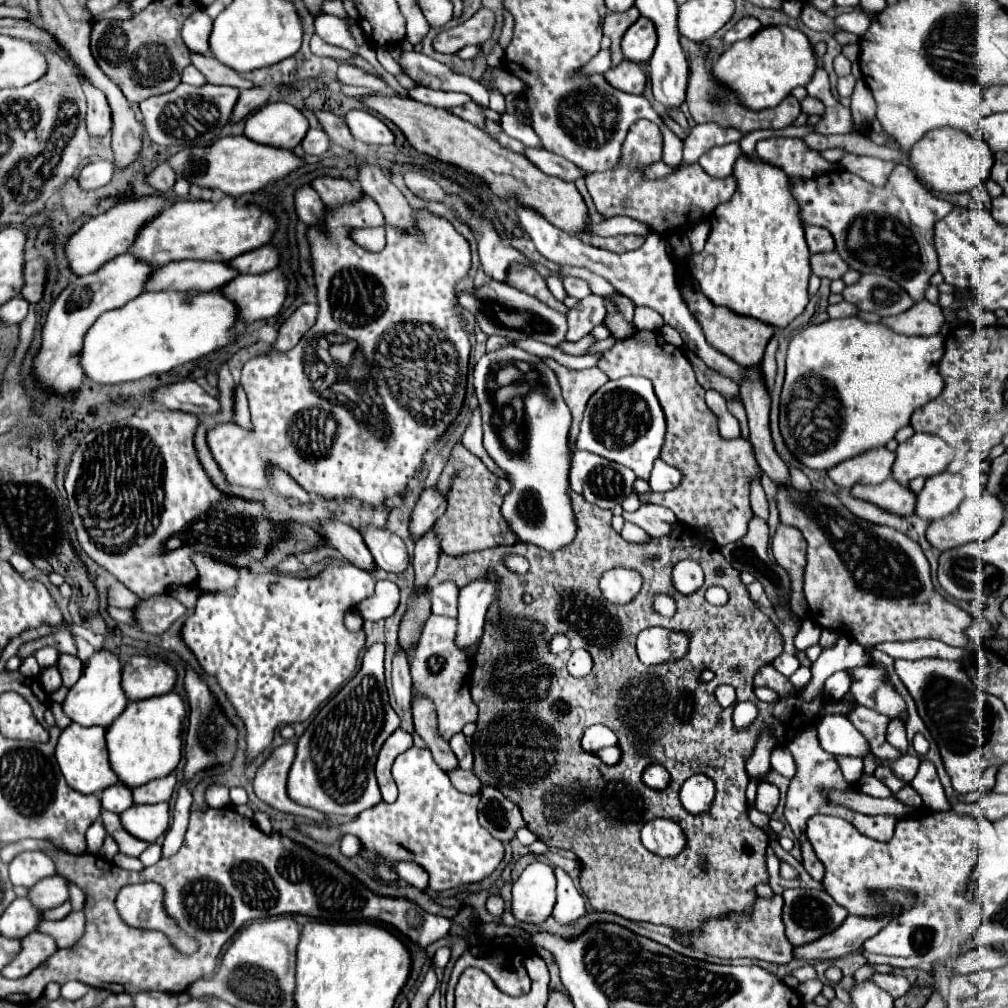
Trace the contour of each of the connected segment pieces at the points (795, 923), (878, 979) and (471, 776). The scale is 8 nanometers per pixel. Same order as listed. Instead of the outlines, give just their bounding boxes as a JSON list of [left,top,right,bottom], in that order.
[[783,889,847,947],[871,973,911,999],[447,769,481,795]]

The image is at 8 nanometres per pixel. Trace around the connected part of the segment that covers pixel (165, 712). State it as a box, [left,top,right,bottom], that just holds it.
[107,691,185,789]

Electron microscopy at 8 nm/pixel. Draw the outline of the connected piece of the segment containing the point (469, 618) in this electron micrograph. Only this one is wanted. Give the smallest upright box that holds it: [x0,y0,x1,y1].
[455,571,497,651]

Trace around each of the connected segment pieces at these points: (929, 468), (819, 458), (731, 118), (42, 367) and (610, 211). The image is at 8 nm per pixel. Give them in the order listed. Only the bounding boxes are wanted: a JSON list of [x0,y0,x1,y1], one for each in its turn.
[[893,433,955,485],[779,317,945,469],[679,37,801,135],[35,253,153,393],[585,119,737,235]]

